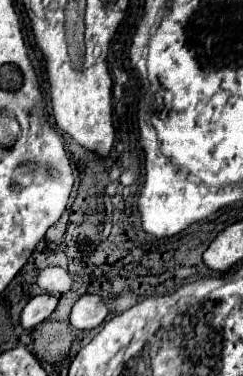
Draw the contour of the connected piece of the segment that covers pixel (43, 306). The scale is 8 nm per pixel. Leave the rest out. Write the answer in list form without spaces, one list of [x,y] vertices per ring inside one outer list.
[[[41,293],[41,295],[33,297],[33,299],[25,305],[25,309],[23,309],[23,313],[21,313],[21,325],[23,325],[25,329],[31,329],[31,327],[39,325],[41,321],[45,321],[45,319],[55,311],[57,303],[59,303],[59,297],[57,297],[57,295]]]

